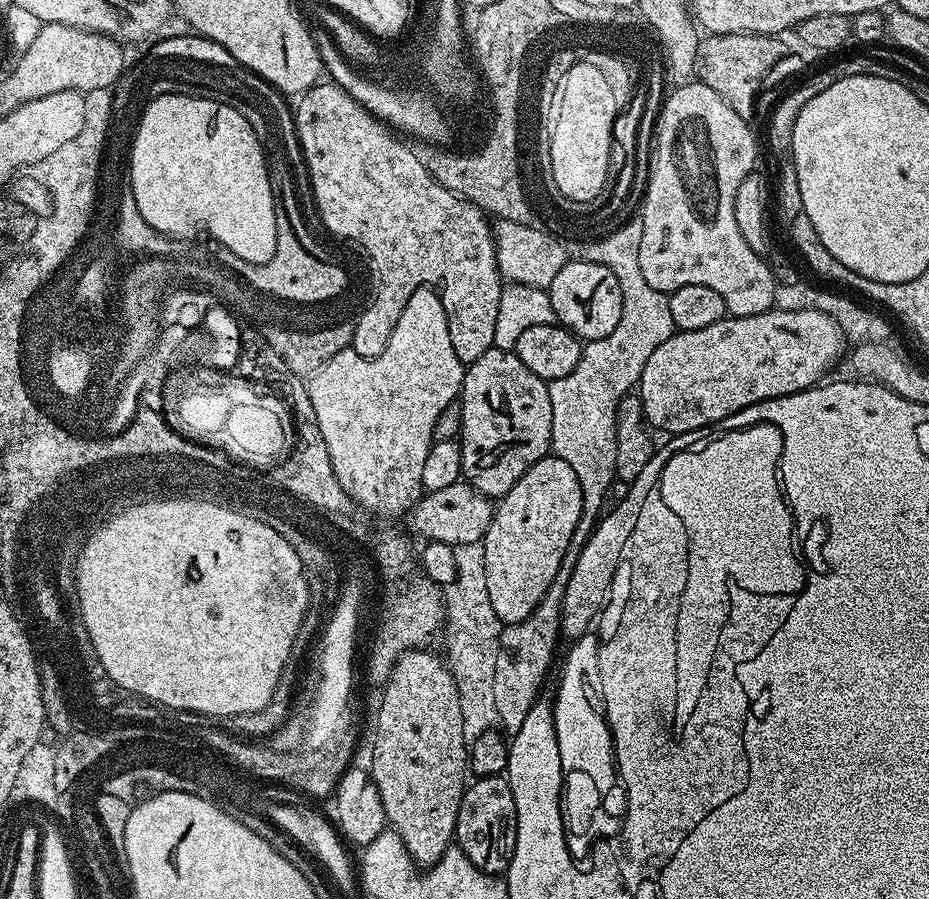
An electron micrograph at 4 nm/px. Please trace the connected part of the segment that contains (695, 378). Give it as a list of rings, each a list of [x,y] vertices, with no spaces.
[[[779,306],[773,307],[762,314],[753,316],[733,316],[714,322],[702,330],[690,330],[689,332],[675,331],[654,354],[646,361],[646,370],[642,370],[640,382],[638,385],[638,395],[641,400],[641,410],[643,418],[653,429],[661,428],[664,434],[675,434],[678,432],[689,432],[690,430],[704,430],[706,426],[715,426],[722,418],[742,410],[746,406],[754,406],[763,400],[773,400],[779,396],[789,396],[795,392],[805,392],[808,388],[817,387],[825,379],[828,371],[835,369],[839,365],[846,352],[844,346],[844,332],[840,329],[840,324],[827,311],[819,312],[814,309],[786,309]]]

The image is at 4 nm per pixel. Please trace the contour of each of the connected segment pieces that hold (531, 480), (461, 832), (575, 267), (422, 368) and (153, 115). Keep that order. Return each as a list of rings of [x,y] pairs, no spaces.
[[[551,454],[534,462],[534,466],[530,466],[526,474],[518,478],[511,490],[499,497],[482,541],[482,561],[490,604],[503,625],[522,622],[522,618],[526,618],[526,614],[530,614],[530,610],[534,610],[542,602],[542,594],[550,590],[550,582],[554,582],[554,574],[558,574],[562,554],[566,554],[566,546],[570,546],[574,526],[578,526],[581,514],[582,486],[578,486],[578,477],[574,470],[570,470],[567,462],[562,462],[562,458]]]
[[[503,775],[482,776],[473,779],[465,787],[464,797],[458,806],[454,844],[455,847],[461,848],[479,869],[500,876],[507,871],[513,856],[517,826],[514,794],[507,779]]]
[[[569,259],[546,291],[557,321],[581,341],[606,338],[606,334],[618,326],[618,318],[622,318],[622,290],[618,286],[618,278],[598,262]]]
[[[423,287],[410,295],[402,318],[398,319],[398,326],[382,354],[360,357],[354,351],[345,350],[334,354],[330,362],[312,373],[306,384],[308,404],[322,422],[326,447],[332,448],[330,466],[352,500],[360,503],[369,513],[377,512],[380,516],[407,513],[415,505],[422,495],[422,466],[434,443],[434,422],[438,422],[438,414],[442,414],[442,410],[459,397],[465,371],[466,365],[459,360],[450,342],[446,310],[438,294],[430,287]]]
[[[193,94],[186,102],[162,102],[153,104],[148,109],[146,122],[140,127],[140,144],[134,156],[134,196],[140,199],[140,208],[144,218],[152,227],[167,228],[175,232],[196,232],[196,229],[210,230],[219,238],[225,240],[231,248],[236,248],[240,256],[249,258],[262,258],[272,256],[272,251],[266,248],[270,240],[270,214],[274,211],[272,195],[268,188],[268,180],[264,180],[264,164],[260,164],[260,152],[264,149],[256,136],[250,122],[231,103],[223,104],[220,100],[207,100],[204,96]]]

